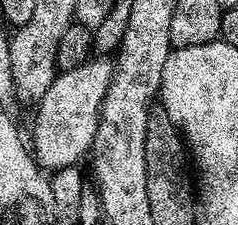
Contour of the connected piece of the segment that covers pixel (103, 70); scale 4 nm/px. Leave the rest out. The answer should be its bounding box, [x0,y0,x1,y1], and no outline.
[32,58,114,170]

